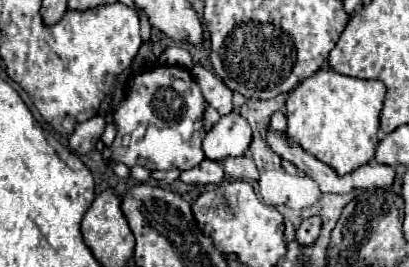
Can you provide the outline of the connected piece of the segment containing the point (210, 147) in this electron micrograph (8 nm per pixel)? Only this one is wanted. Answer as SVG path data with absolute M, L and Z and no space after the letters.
M236 111L222 115L220 121L208 131L202 149L208 159L222 161L228 157L244 155L252 141L252 129Z

